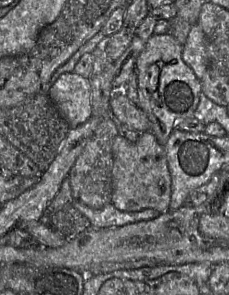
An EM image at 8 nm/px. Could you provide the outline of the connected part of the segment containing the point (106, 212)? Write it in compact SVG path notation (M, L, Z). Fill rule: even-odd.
M75 199L72 206L82 213L89 220L91 227L95 229L120 227L141 221L148 221L157 218L161 214L154 209L123 212L115 208L111 203L100 209L93 209Z

